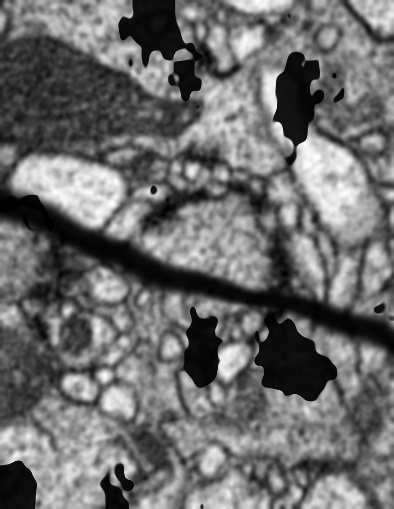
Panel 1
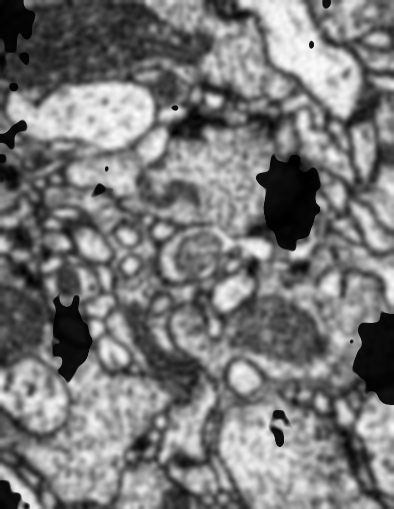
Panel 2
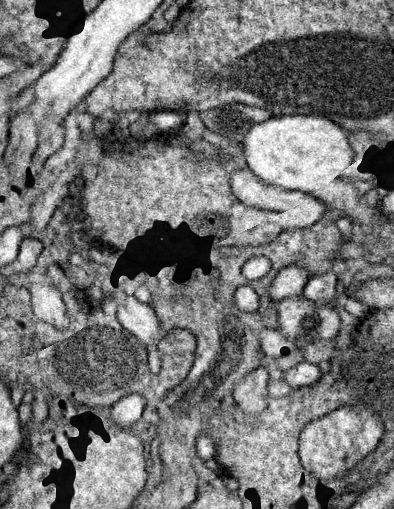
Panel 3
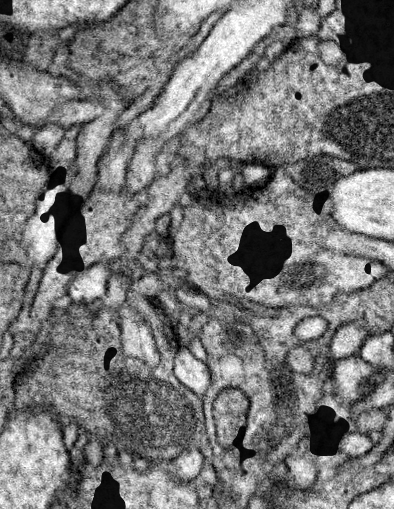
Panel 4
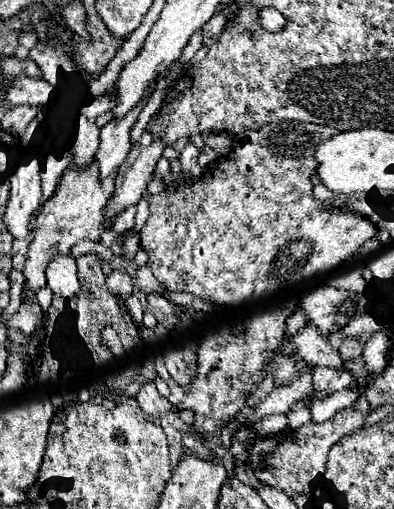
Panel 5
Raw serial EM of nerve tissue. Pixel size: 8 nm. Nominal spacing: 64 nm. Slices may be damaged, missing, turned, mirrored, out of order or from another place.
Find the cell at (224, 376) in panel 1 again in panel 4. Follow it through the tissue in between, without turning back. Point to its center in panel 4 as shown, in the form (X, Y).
(194, 375)

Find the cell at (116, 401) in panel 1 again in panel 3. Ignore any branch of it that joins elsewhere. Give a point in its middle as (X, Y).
(251, 395)

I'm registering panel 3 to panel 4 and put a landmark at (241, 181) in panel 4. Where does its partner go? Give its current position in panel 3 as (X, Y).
(153, 128)

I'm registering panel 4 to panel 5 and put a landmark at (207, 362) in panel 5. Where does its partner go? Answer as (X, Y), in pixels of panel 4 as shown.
(253, 424)

